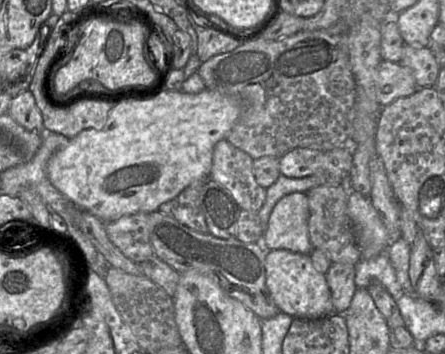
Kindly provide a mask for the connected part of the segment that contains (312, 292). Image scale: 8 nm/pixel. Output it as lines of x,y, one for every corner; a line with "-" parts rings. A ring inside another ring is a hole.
285,249
270,250
265,258
266,287
279,310
293,318
317,319
334,313
331,292
325,274
318,272
310,254

